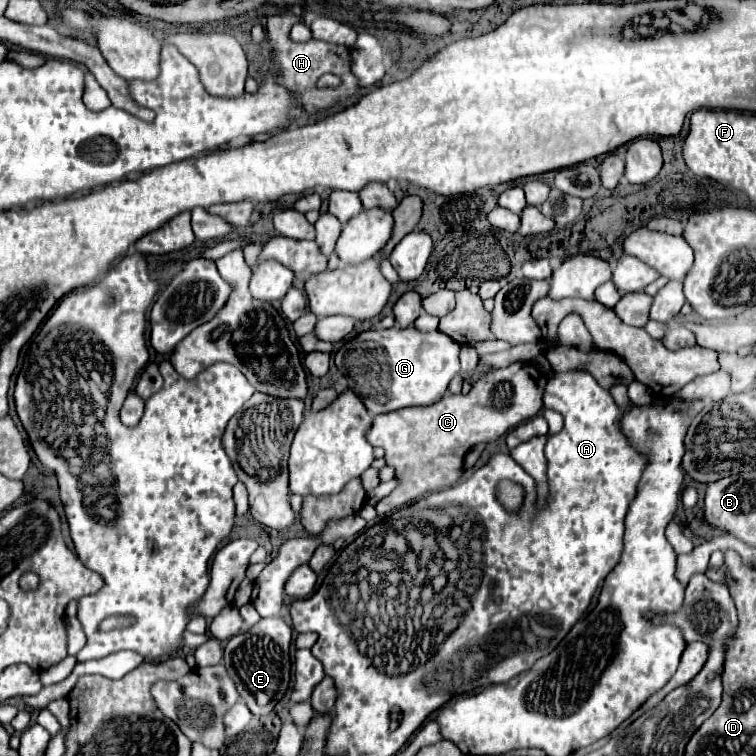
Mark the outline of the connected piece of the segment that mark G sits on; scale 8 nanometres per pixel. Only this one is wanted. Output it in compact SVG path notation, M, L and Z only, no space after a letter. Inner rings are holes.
M415 327L371 329L343 343L333 359L347 377L349 389L363 401L371 417L377 417L405 407L437 403L447 393L451 377L459 373L459 343L441 331L423 333Z

